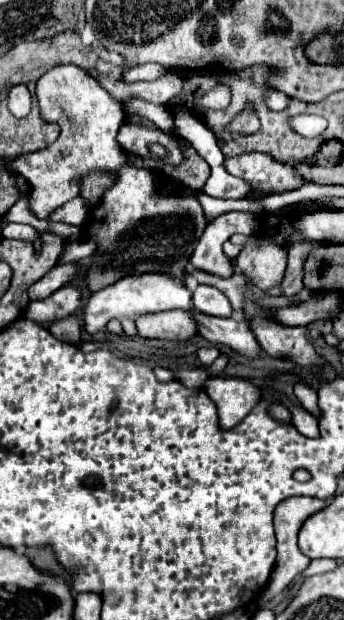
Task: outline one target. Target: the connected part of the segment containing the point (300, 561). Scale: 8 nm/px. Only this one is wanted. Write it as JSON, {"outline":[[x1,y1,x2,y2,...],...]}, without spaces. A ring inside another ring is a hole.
{"outline":[[288,497,288,499,284,499,284,501,278,503,278,507,276,507,274,511,274,529,277,540,276,567,274,567,274,571,272,571,272,579,268,581,268,587,264,589,266,601,270,601,270,599,276,597,278,593,282,593,282,591,292,583,292,579,294,579,296,575,300,575,300,573,308,567,310,559,308,559,306,555,302,555,300,549,298,549,298,529,302,527,302,523,304,523,310,515,314,515,314,513,320,511,320,509,324,509,326,505,328,505,328,501,314,499,314,497]]}

